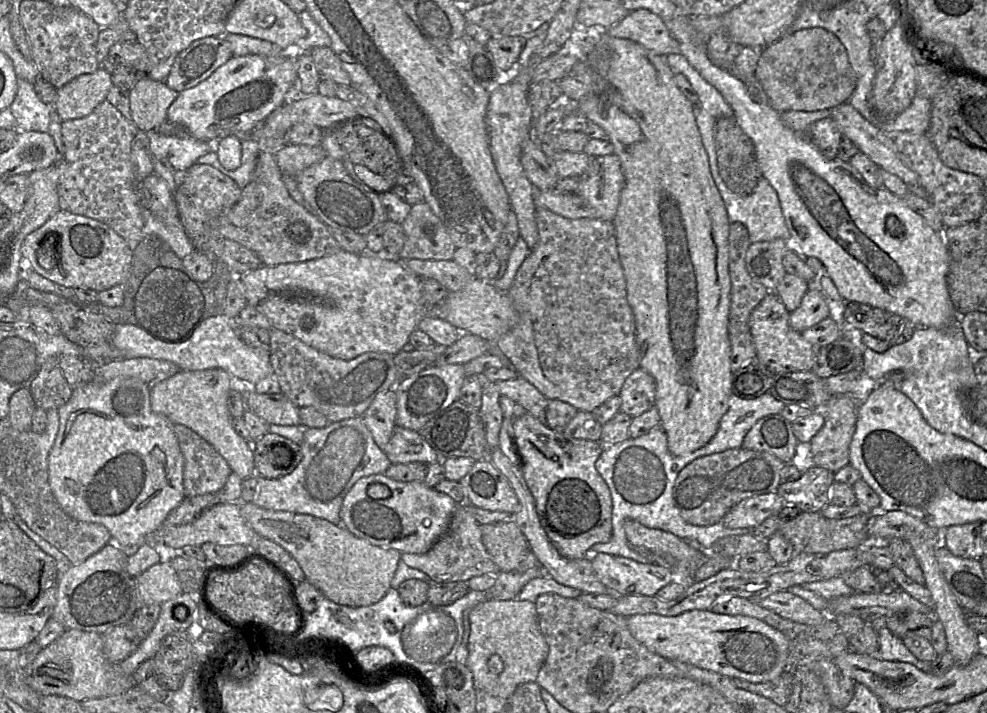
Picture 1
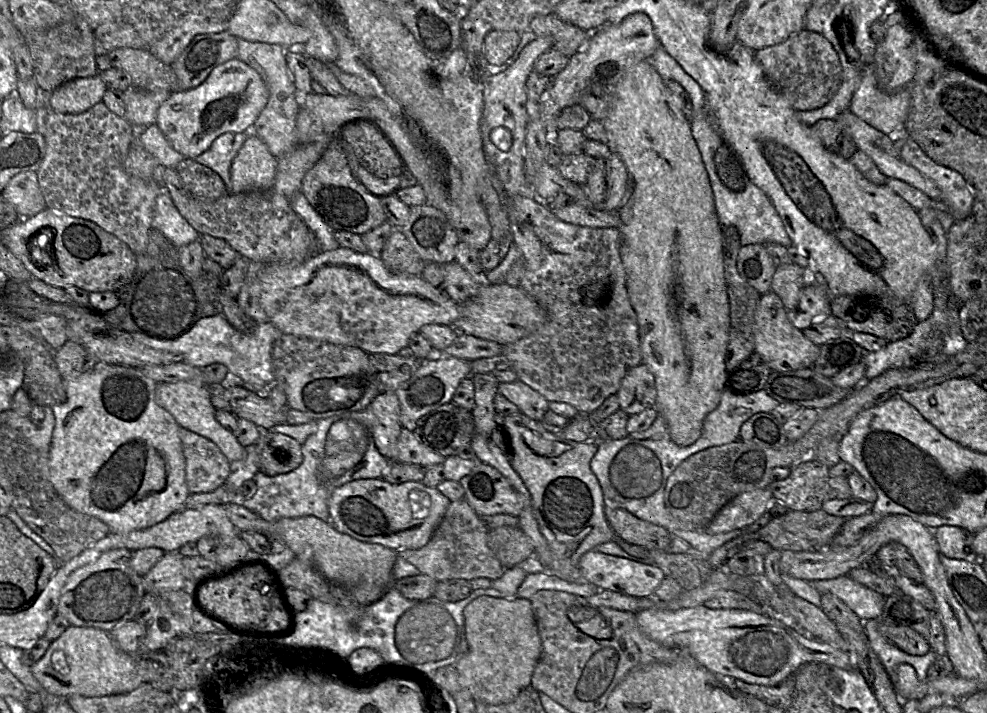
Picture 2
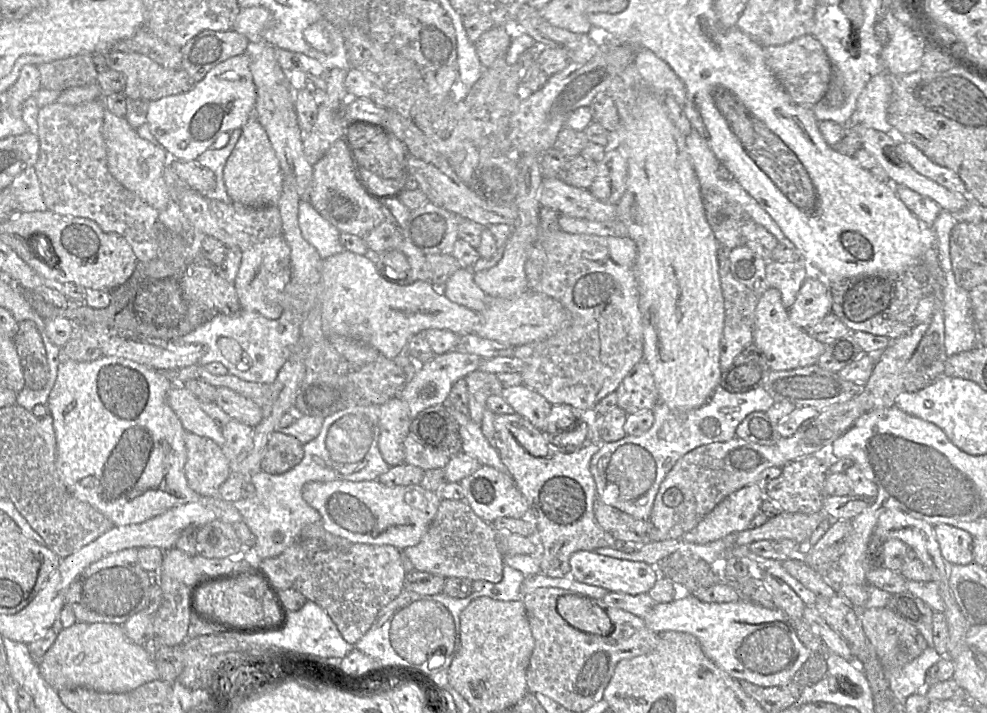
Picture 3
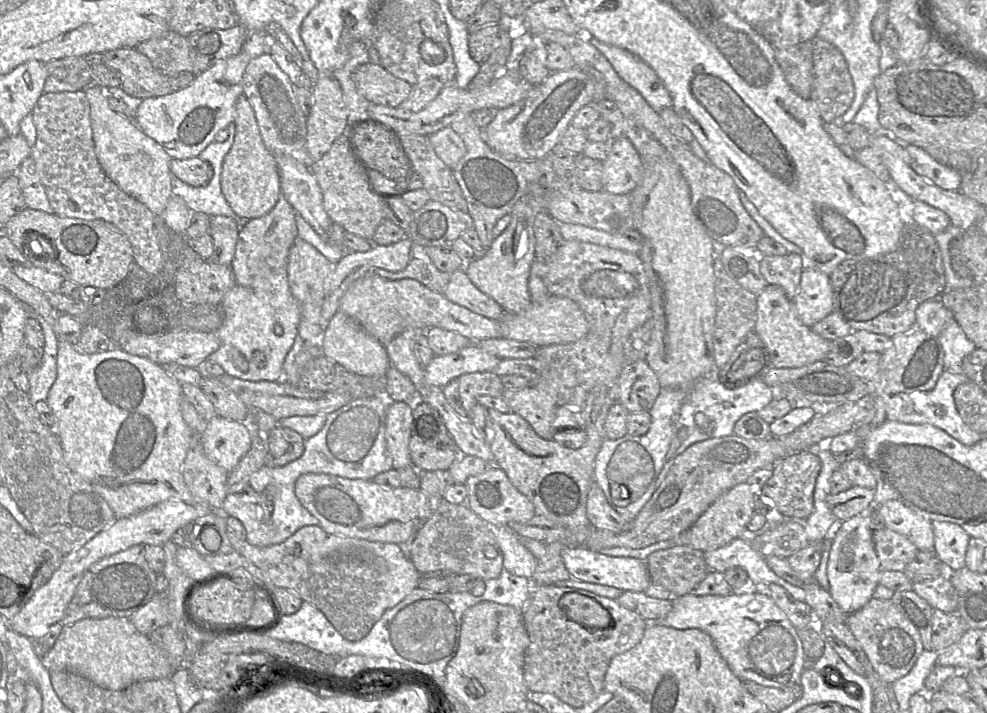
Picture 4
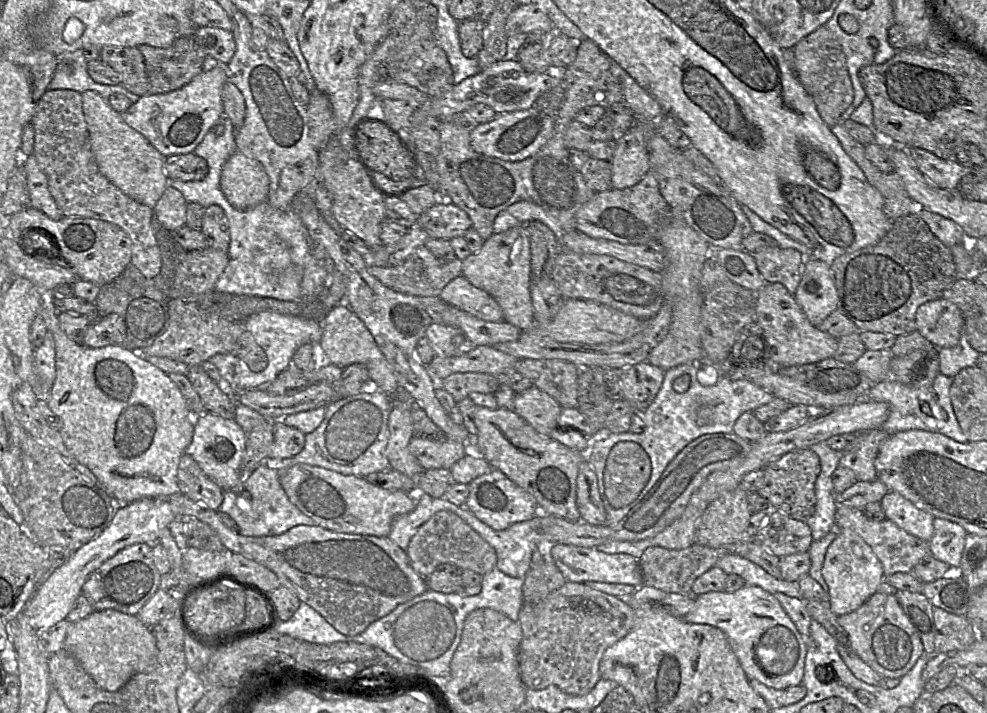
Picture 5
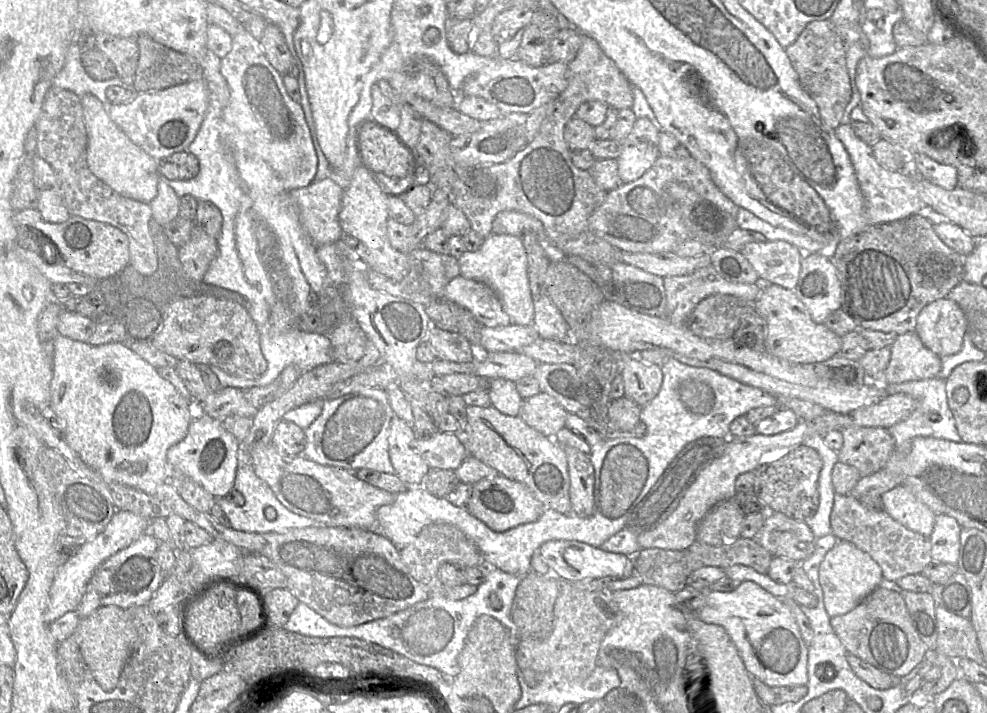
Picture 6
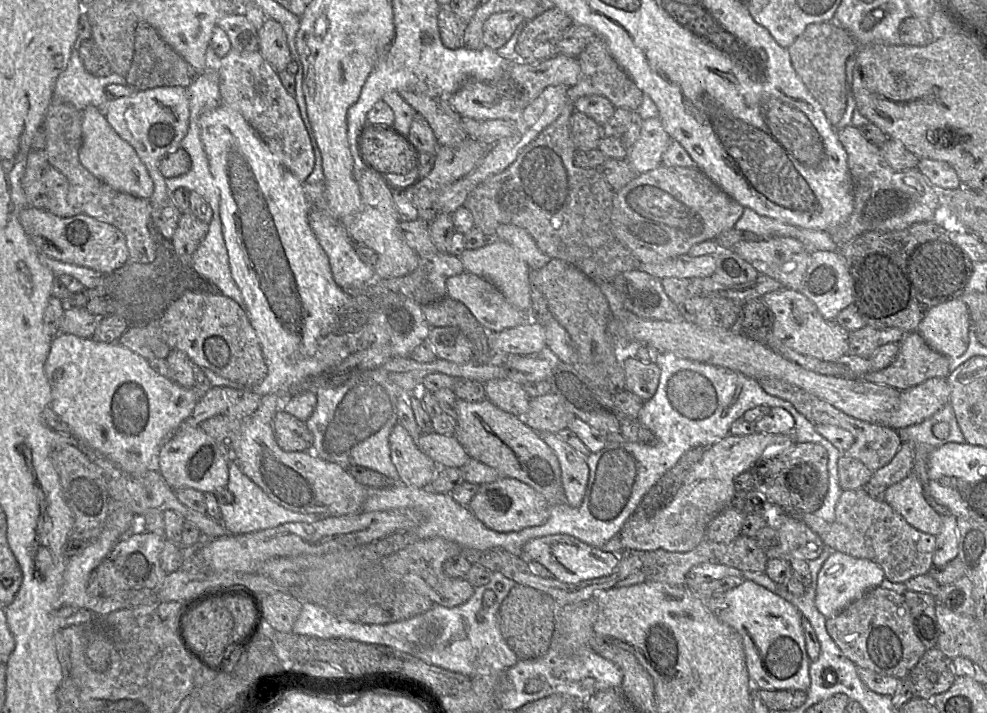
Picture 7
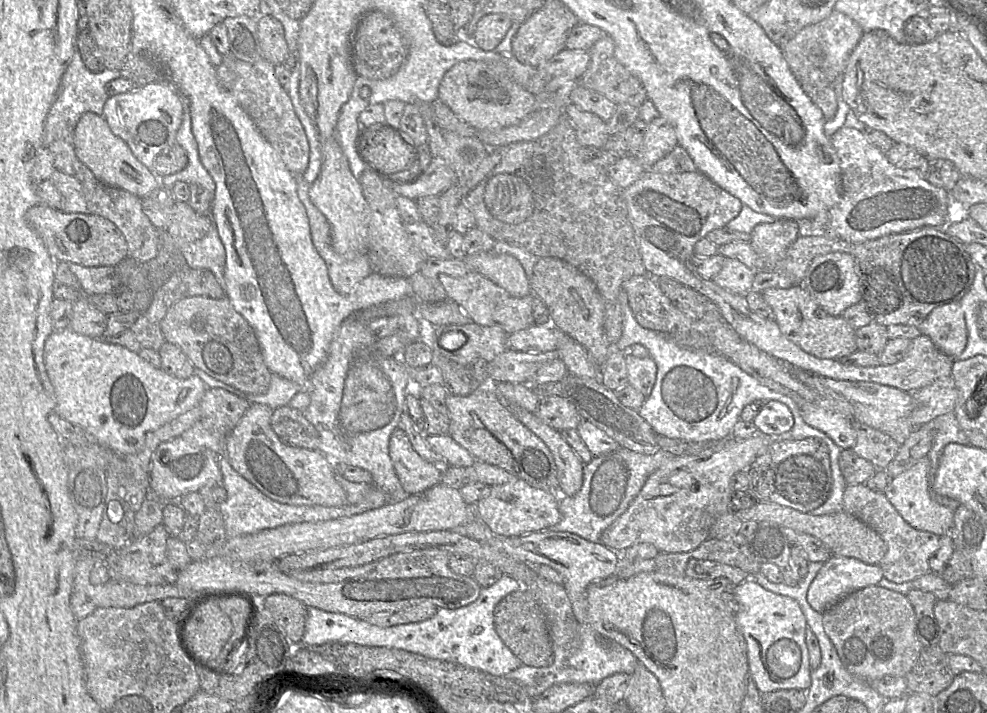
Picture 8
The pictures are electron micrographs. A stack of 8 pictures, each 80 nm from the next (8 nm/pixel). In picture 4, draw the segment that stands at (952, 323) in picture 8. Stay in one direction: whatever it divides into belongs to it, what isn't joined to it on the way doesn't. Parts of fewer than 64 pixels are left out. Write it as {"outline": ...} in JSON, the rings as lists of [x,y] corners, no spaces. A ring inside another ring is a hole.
{"outline":[[[939,299],[928,300],[916,309],[915,328],[933,337],[938,337],[953,319],[952,311]]]}

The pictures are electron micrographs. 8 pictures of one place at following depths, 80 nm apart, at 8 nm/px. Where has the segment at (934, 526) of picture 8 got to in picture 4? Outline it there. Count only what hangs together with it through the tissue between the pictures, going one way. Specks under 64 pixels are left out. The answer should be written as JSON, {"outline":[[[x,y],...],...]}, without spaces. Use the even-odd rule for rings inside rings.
{"outline":[[[889,500],[879,508],[882,525],[907,537],[919,551],[932,552],[932,521],[917,514],[898,500]]]}

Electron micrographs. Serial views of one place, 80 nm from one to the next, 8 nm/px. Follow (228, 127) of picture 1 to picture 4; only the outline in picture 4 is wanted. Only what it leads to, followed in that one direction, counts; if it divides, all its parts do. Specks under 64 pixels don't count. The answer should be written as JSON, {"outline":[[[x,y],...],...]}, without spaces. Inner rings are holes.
{"outline":[[[251,32],[243,49],[225,60],[220,60],[206,71],[197,74],[193,83],[174,93],[149,97],[141,101],[133,121],[149,137],[159,143],[171,158],[198,157],[221,129],[234,123],[235,104],[243,94],[242,79],[248,63],[268,53],[269,37],[264,32]]]}

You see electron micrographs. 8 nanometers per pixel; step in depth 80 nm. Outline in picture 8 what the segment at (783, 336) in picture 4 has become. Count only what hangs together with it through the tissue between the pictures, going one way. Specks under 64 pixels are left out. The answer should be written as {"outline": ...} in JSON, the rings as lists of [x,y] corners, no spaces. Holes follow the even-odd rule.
{"outline":[[[802,284],[788,288],[768,288],[761,292],[774,312],[774,319],[782,334],[805,352],[817,358],[843,359],[857,351],[855,330],[841,315],[826,313]]]}

